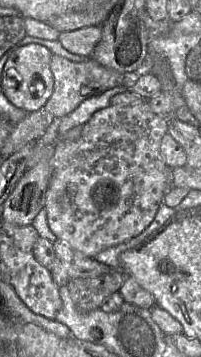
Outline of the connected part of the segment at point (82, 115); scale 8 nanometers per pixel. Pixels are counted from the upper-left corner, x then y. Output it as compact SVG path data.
M115 87L100 95L85 99L75 111L62 119L58 130L58 139L74 127L83 126L94 113L109 107L113 96L125 91L127 91L127 87Z

